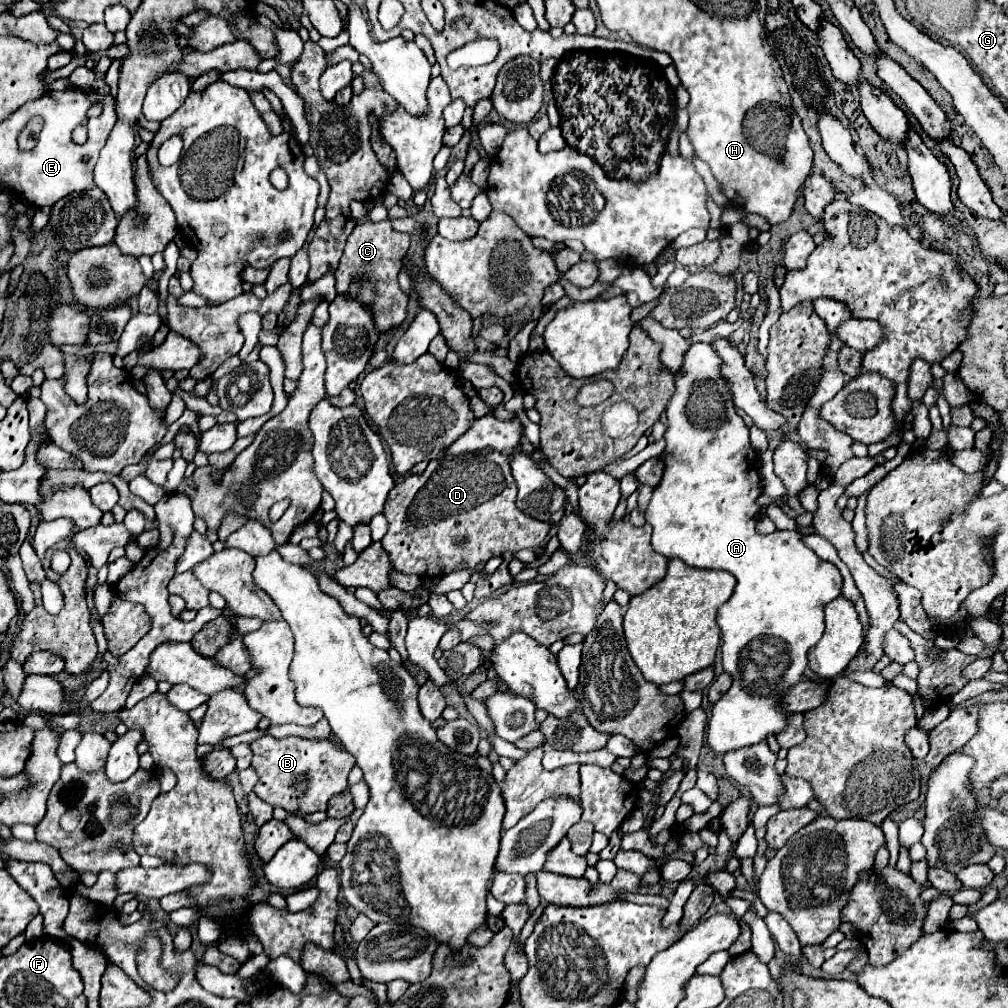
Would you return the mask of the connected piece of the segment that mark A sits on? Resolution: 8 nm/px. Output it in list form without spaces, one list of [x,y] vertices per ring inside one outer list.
[[[694,343],[688,353],[684,355],[684,373],[676,373],[676,393],[672,395],[668,407],[666,407],[666,415],[668,415],[668,429],[666,429],[666,449],[664,449],[664,477],[660,481],[660,485],[654,489],[654,495],[650,499],[650,505],[646,509],[646,523],[650,523],[654,527],[652,533],[652,547],[656,553],[672,559],[678,557],[684,563],[696,567],[696,569],[722,569],[728,571],[736,577],[736,587],[732,597],[718,609],[716,621],[718,627],[722,631],[722,657],[724,657],[724,671],[732,675],[734,683],[730,687],[730,691],[726,695],[722,695],[720,701],[714,703],[712,709],[712,717],[708,721],[708,729],[706,729],[706,739],[712,751],[716,753],[724,753],[724,751],[732,751],[732,749],[740,749],[740,747],[748,747],[754,743],[760,743],[762,739],[766,739],[770,733],[776,733],[780,729],[786,727],[786,713],[780,709],[780,693],[784,693],[788,687],[796,685],[802,679],[802,673],[808,665],[806,653],[812,645],[818,643],[818,639],[822,637],[824,631],[824,605],[832,599],[836,599],[842,593],[842,575],[838,571],[836,565],[832,565],[830,561],[820,559],[804,541],[802,535],[798,531],[778,531],[778,533],[770,533],[770,535],[760,535],[756,531],[756,515],[760,511],[760,507],[756,505],[758,495],[762,493],[760,489],[760,465],[758,465],[758,455],[750,445],[750,437],[748,437],[748,427],[744,423],[744,419],[740,415],[736,415],[736,407],[732,403],[732,395],[728,391],[728,383],[724,379],[720,379],[720,357],[716,353],[712,353],[708,343]]]

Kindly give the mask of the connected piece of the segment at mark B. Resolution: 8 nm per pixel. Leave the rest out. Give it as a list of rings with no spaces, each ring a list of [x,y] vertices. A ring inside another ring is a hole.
[[[262,735],[250,743],[252,767],[258,773],[258,783],[254,793],[266,803],[280,805],[286,811],[326,811],[328,799],[348,789],[348,773],[354,767],[354,757],[332,739],[302,739],[286,737],[276,739],[272,735]]]

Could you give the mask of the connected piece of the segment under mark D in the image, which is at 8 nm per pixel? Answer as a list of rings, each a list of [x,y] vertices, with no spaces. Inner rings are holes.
[[[492,451],[488,455],[478,455],[478,453],[468,453],[468,455],[442,455],[442,457],[432,459],[428,463],[428,467],[420,475],[408,475],[404,481],[400,481],[400,483],[396,483],[392,487],[392,491],[388,495],[388,501],[386,501],[386,507],[384,507],[384,515],[386,515],[390,527],[388,527],[386,537],[382,539],[382,545],[384,545],[384,549],[388,553],[388,559],[390,559],[390,563],[392,563],[392,567],[396,571],[400,571],[400,573],[414,573],[414,575],[420,575],[420,577],[442,577],[442,575],[448,575],[452,569],[458,569],[462,561],[464,561],[466,567],[476,567],[480,561],[488,561],[488,559],[492,559],[496,555],[502,555],[506,551],[522,551],[522,549],[528,549],[528,547],[538,549],[544,543],[544,539],[546,539],[546,535],[550,531],[550,525],[544,523],[544,521],[538,521],[538,519],[532,519],[532,517],[524,515],[514,505],[514,501],[516,501],[516,483],[512,479],[512,473],[510,473],[508,457],[506,455],[502,455],[498,451]],[[464,537],[468,537],[466,545],[458,545],[456,539],[464,539]]]

